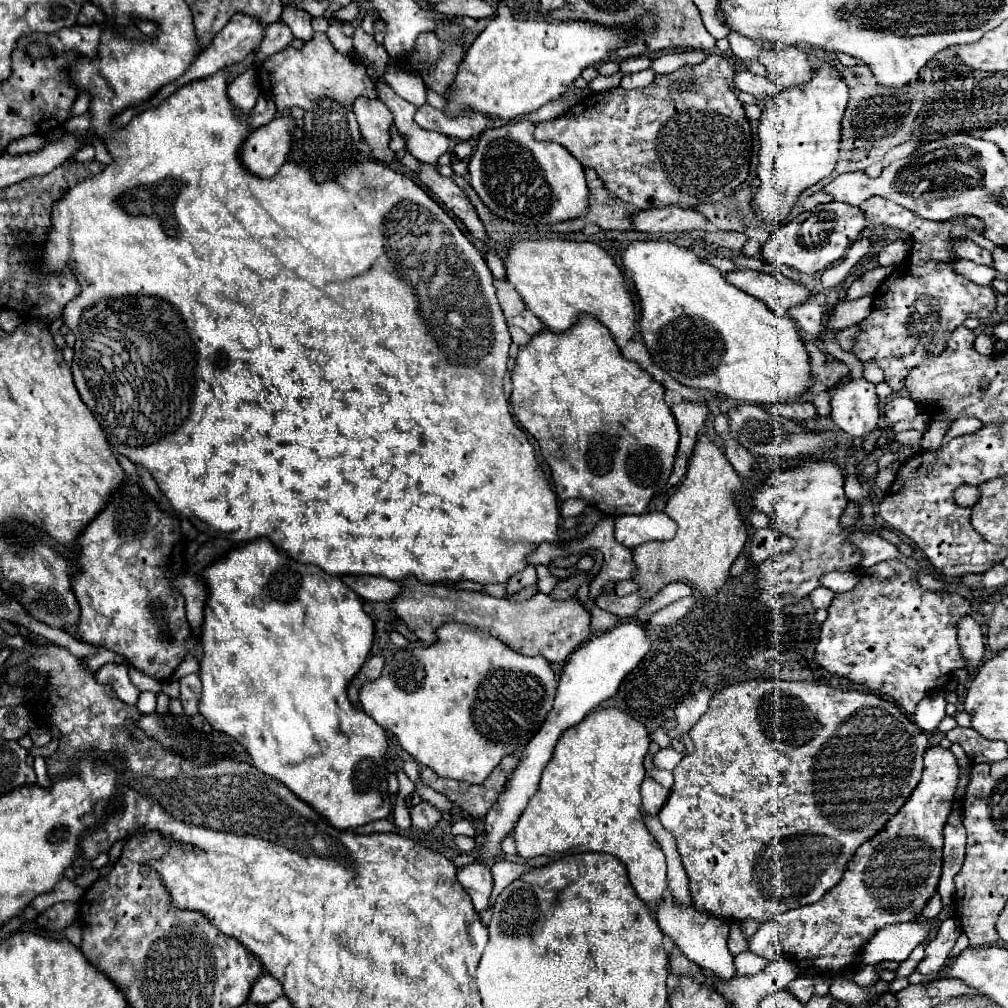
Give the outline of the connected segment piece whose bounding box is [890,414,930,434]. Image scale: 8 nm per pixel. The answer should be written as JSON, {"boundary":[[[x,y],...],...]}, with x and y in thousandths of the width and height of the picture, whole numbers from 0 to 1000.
{"boundary":[[[911,411],[909,415],[905,417],[895,417],[895,419],[889,419],[883,423],[883,429],[893,429],[893,427],[911,427],[911,429],[919,429],[921,427],[921,419],[923,419],[923,413],[919,411]]]}

